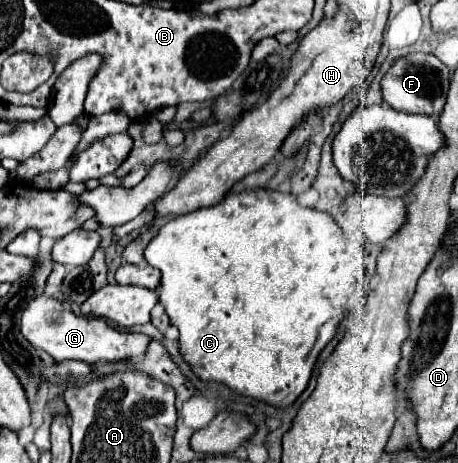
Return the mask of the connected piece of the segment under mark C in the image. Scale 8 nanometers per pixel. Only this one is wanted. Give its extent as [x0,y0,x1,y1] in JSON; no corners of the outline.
[145,189,355,409]

